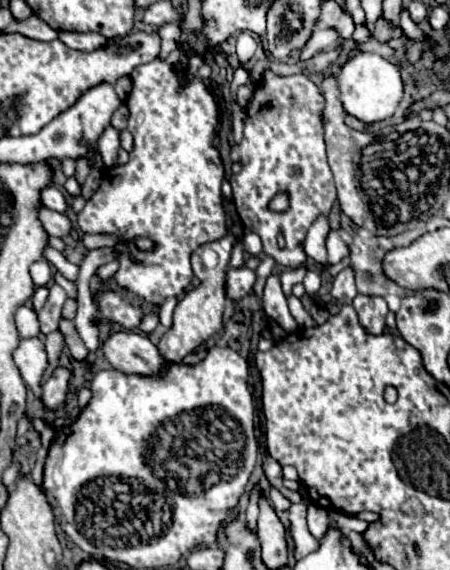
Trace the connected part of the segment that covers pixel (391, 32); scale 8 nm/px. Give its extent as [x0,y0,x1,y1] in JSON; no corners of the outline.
[373,16,403,42]

